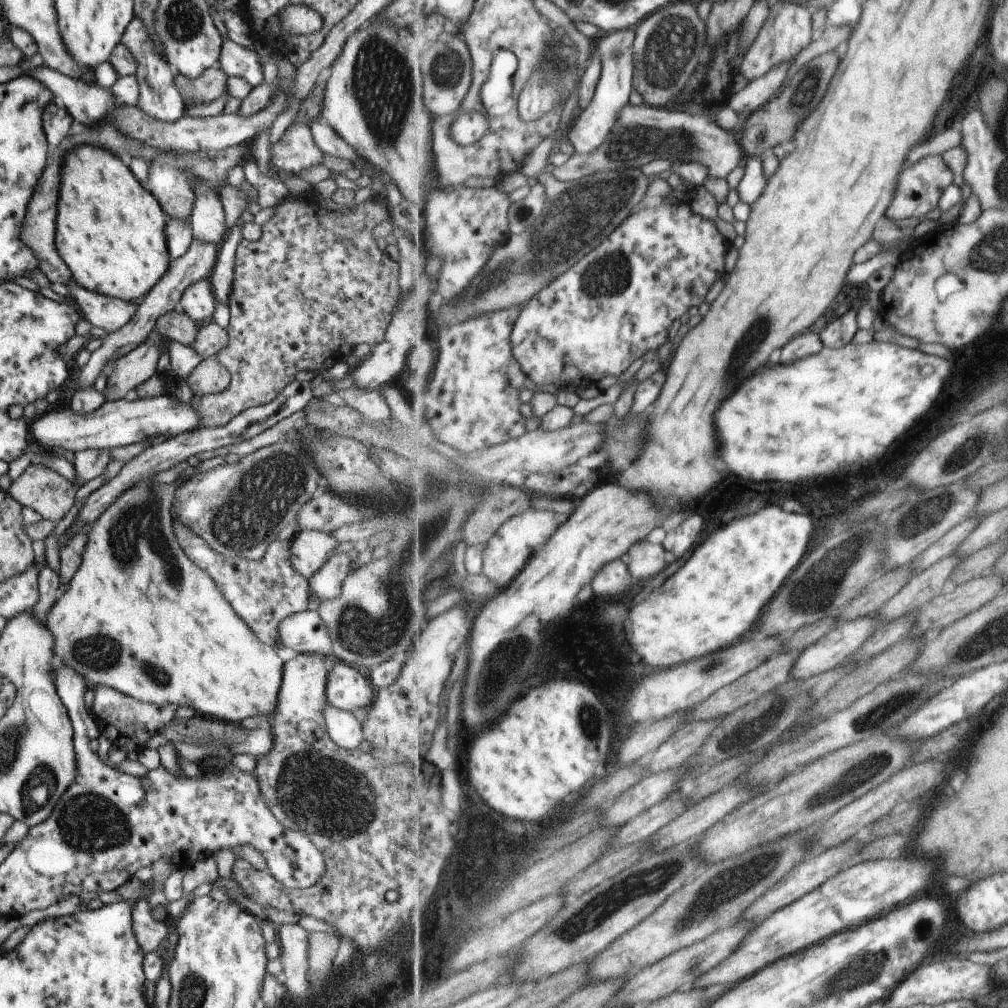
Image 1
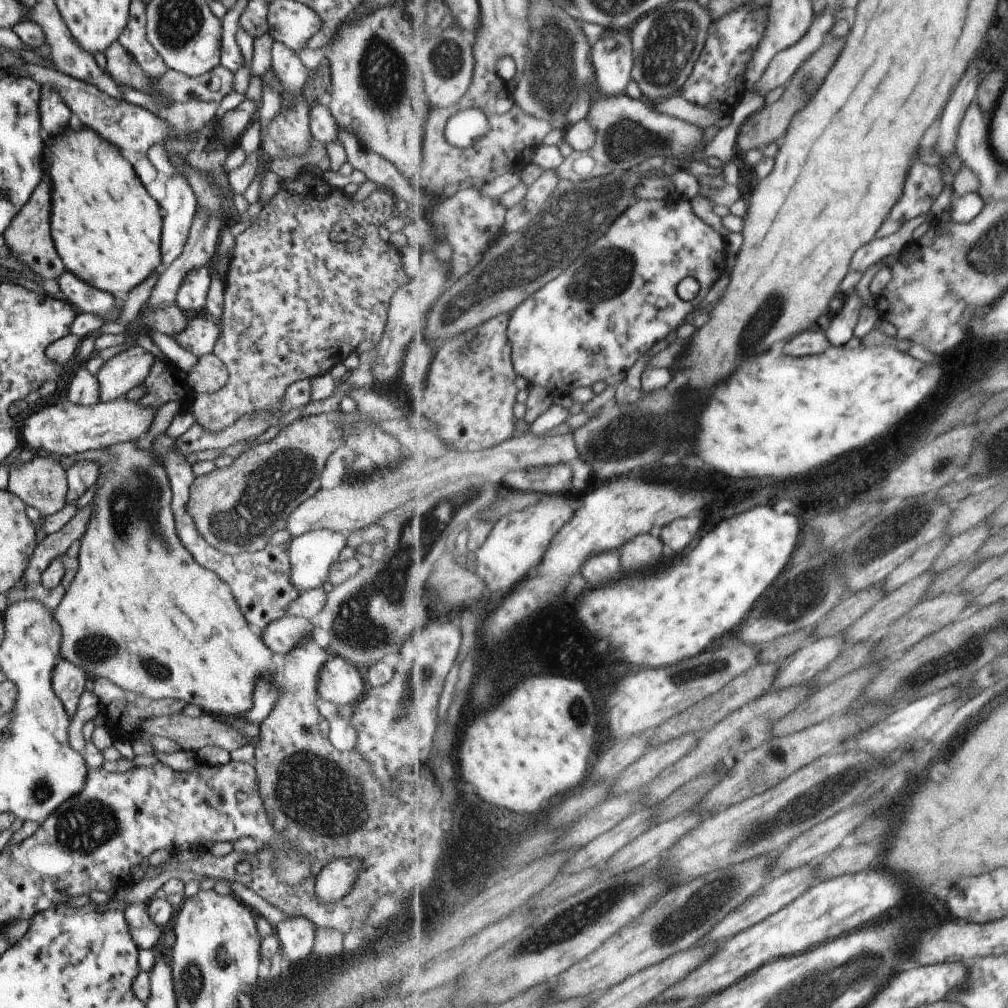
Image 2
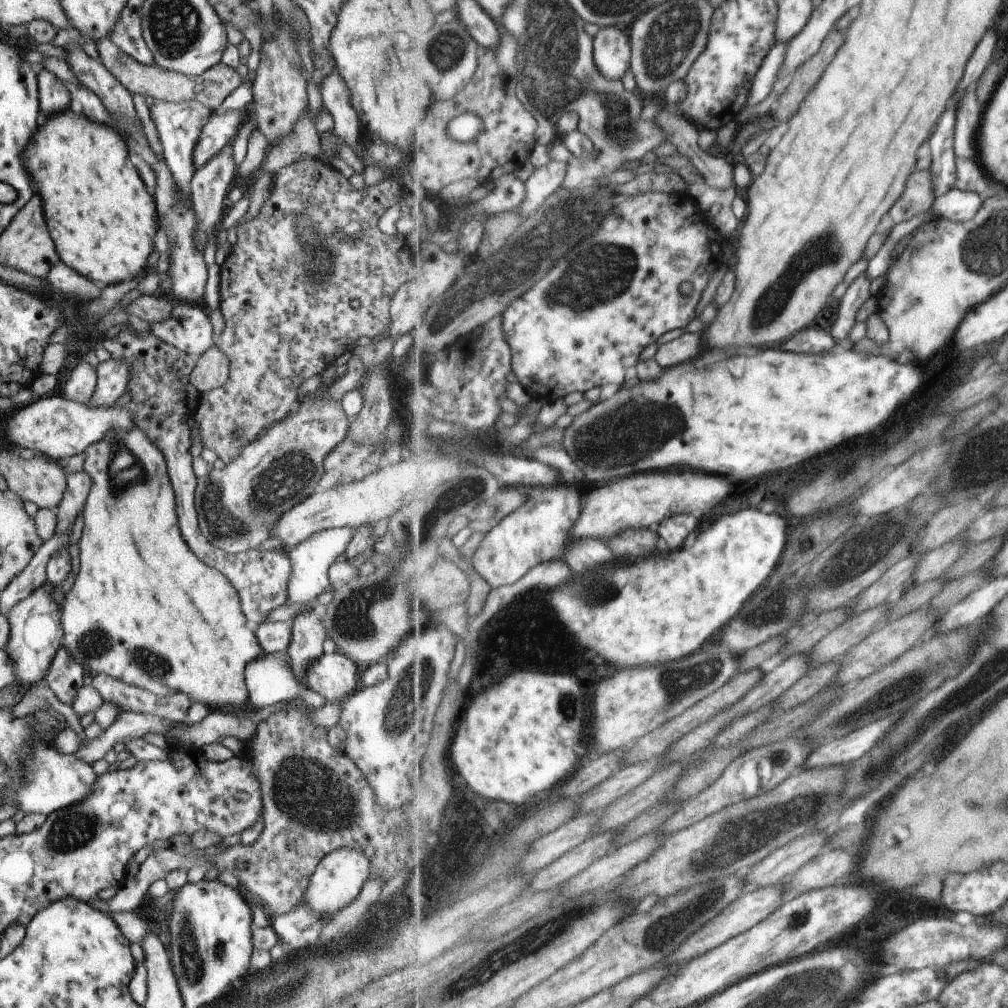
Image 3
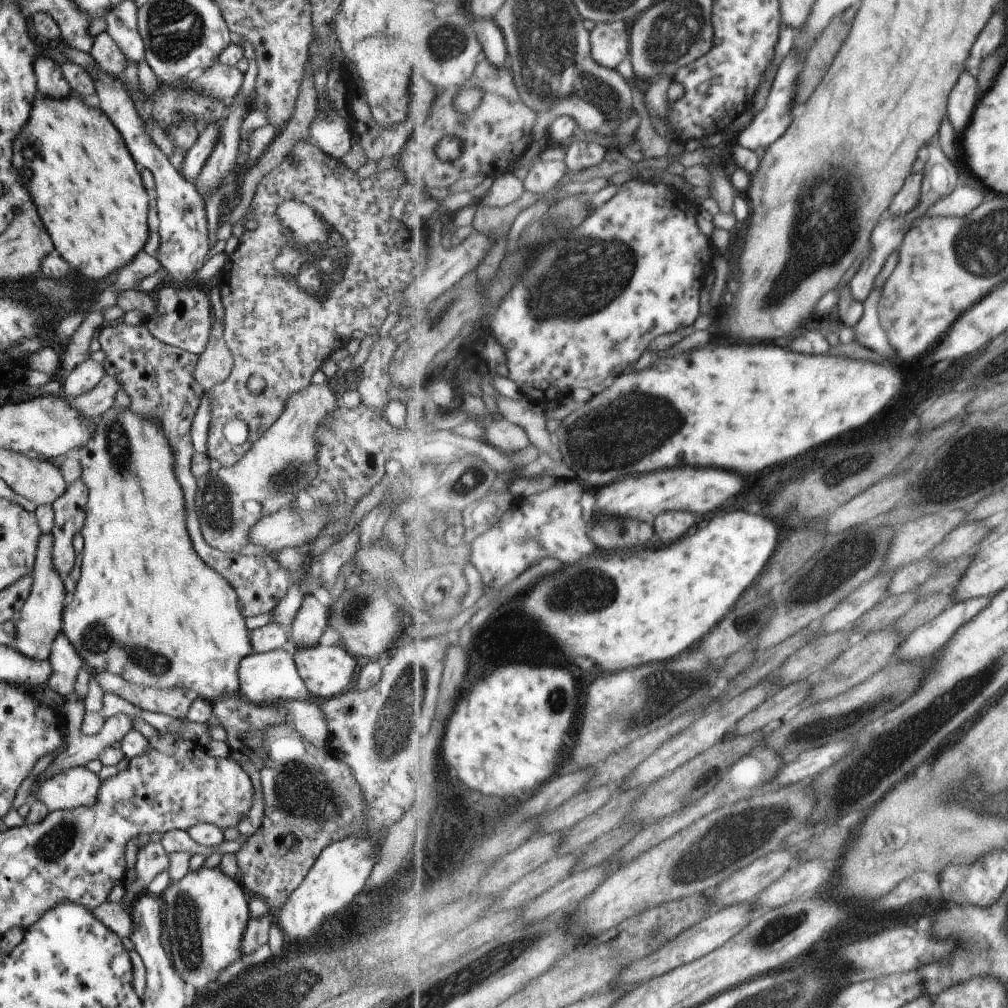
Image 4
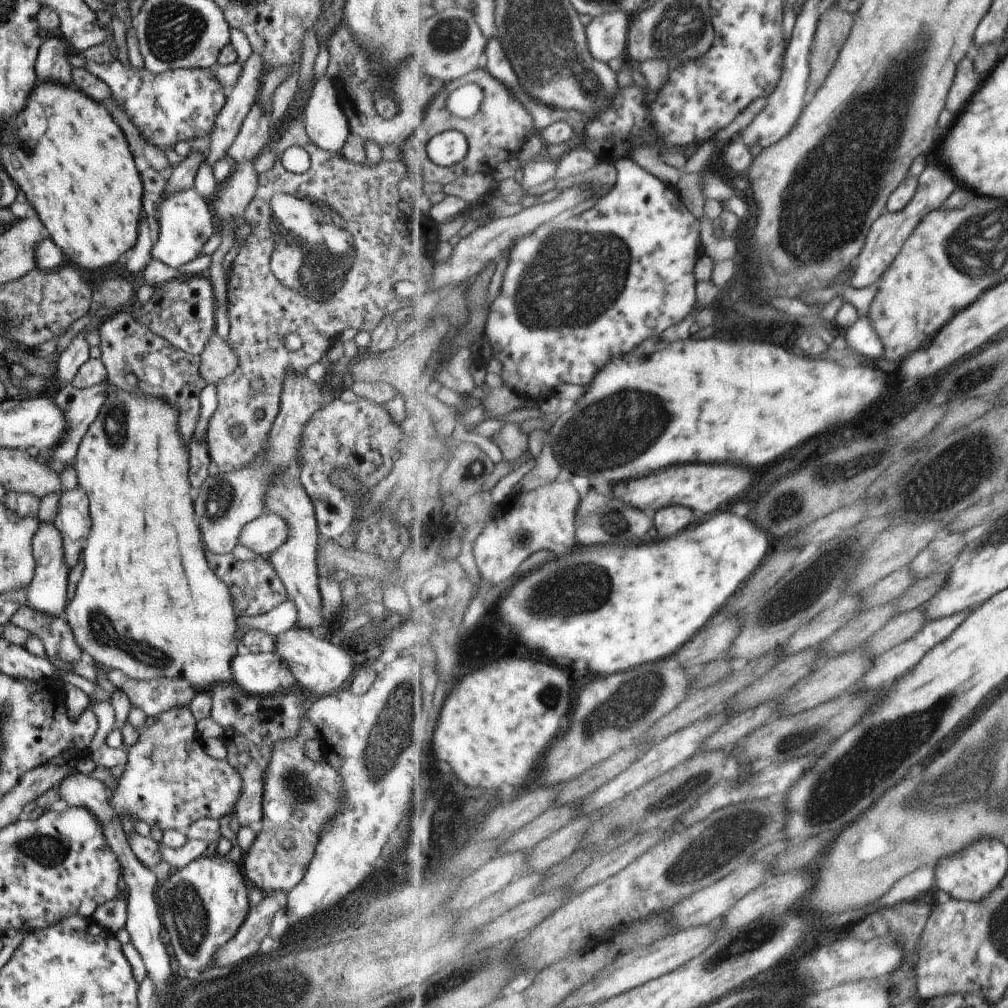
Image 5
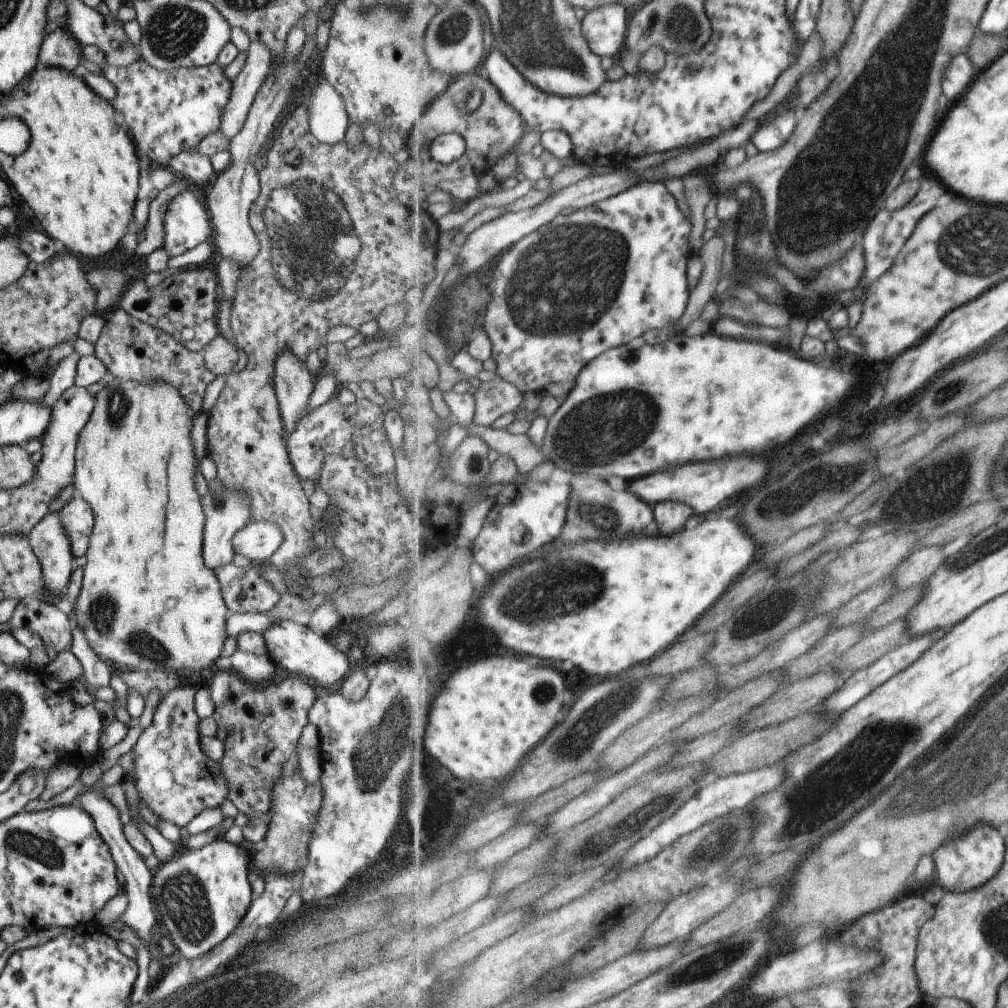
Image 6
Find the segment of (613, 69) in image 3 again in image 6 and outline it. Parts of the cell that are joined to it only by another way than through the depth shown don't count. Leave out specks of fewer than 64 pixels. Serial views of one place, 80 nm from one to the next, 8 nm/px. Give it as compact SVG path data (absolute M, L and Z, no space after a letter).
M623 3L603 5L586 11L582 22L585 38L595 54L606 61L621 52L630 23L627 7Z

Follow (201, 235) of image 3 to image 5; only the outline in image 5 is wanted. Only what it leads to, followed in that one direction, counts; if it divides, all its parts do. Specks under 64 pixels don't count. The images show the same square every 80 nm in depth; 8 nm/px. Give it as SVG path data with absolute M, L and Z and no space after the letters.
M256 52L249 53L249 56L242 64L239 76L234 82L234 85L226 92L226 98L222 109L218 112L212 129L208 132L207 138L210 140L207 148L207 153L204 156L204 160L212 168L213 162L217 158L221 158L223 154L226 155L229 145L234 141L235 135L245 118L247 112L251 108L251 105L257 100L262 79L264 76L264 66L262 65L262 58Z

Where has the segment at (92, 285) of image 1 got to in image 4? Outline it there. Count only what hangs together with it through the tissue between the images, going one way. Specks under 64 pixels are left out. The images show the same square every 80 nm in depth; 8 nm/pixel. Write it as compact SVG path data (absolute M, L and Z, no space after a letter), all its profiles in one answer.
M67 95L67 98L59 98L59 100L55 100L55 98L37 98L35 96L33 110L29 112L29 122L25 122L22 129L19 129L19 132L12 140L10 165L16 177L20 179L20 183L25 187L27 194L30 196L30 201L35 204L37 214L43 222L44 229L51 239L54 250L67 262L70 269L75 270L74 273L81 274L83 278L89 278L89 280L101 280L107 274L111 274L115 270L118 271L124 264L130 262L137 252L142 250L148 233L147 222L145 222L147 220L147 196L145 196L145 190L141 186L135 164L133 164L133 160L131 160L119 132L113 128L113 124L107 120L107 116L101 114L93 106L96 106L96 102L86 101L82 98L79 100L75 96Z

